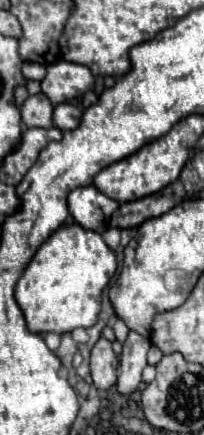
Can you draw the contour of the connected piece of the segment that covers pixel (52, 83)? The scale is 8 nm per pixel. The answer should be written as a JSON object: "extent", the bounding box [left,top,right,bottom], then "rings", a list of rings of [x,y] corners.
{"extent":[42,60,94,104],"rings":[[[60,60],[48,66],[48,74],[42,80],[42,92],[52,104],[70,102],[94,88],[94,76],[88,66]]]}

